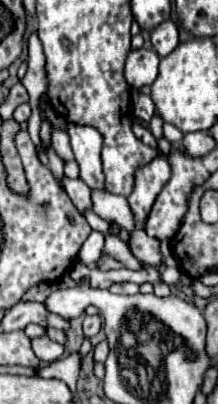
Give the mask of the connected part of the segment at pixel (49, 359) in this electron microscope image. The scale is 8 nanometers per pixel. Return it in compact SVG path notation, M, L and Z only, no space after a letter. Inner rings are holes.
M37 337L37 339L33 339L31 341L31 345L33 345L33 351L35 351L35 355L43 361L43 363L53 363L53 361L57 361L59 357L62 357L64 352L64 346L55 343L55 341L51 341L49 337Z

